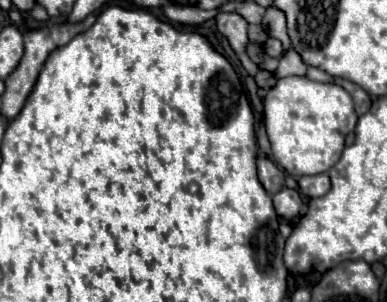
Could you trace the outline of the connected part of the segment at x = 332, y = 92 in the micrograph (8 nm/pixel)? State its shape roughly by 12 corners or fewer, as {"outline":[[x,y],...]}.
{"outline":[[306,76],[264,100],[274,162],[328,172],[356,126],[350,94]]}

